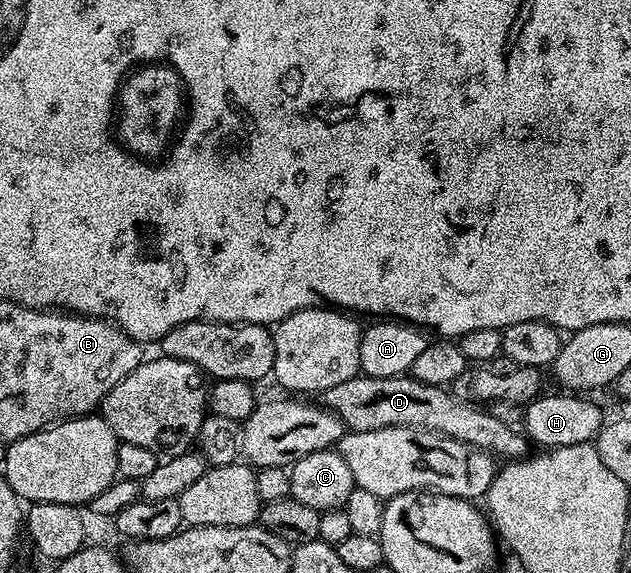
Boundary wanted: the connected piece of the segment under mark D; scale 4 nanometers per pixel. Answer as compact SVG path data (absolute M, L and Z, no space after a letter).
M360 374L330 387L323 394L323 402L353 432L382 428L424 428L427 432L436 432L480 448L496 458L507 456L503 458L513 461L528 455L529 441L526 435L520 434L512 425L501 422L501 418L493 418L489 410L460 400L454 391L446 387L429 386L410 374L393 378L373 378Z

